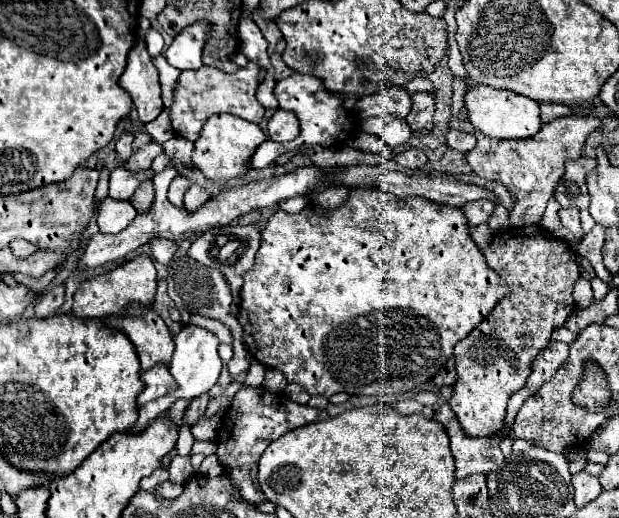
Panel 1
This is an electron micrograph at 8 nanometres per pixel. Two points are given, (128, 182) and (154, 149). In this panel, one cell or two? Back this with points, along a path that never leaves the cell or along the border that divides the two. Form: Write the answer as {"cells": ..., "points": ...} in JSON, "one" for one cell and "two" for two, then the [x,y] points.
{"cells":"two","points":[[123,166],[126,169],[128,169],[128,171],[131,172],[142,172],[151,170]]}

